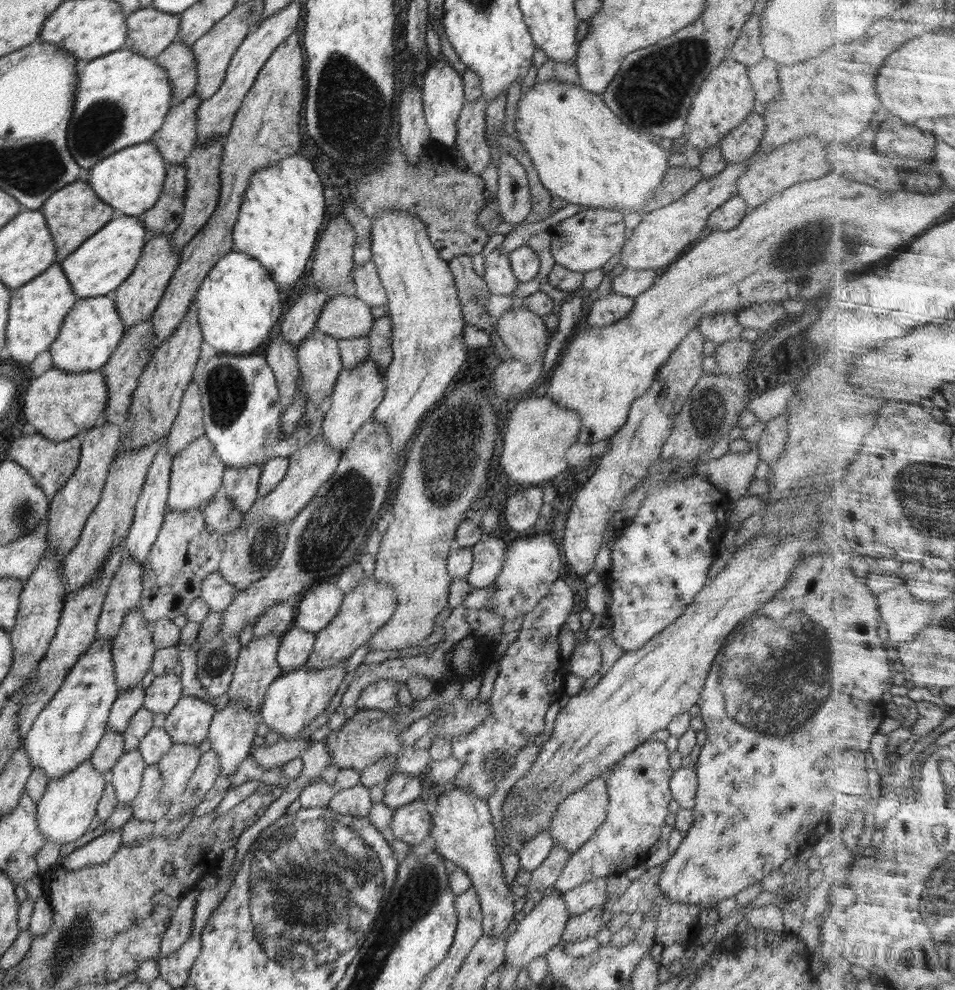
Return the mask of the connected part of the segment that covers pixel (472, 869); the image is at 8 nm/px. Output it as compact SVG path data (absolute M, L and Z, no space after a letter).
M448 787L438 797L438 805L431 812L434 848L453 867L460 867L470 880L471 888L476 891L482 910L483 932L486 936L499 937L508 931L512 923L515 898L507 887L503 867L497 858L495 846L496 828L492 825L492 815L488 803L473 792L460 787Z

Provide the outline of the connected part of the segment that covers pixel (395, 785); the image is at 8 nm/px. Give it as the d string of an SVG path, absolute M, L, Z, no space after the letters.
M393 774L385 781L384 797L381 800L390 809L414 802L422 794L422 776Z

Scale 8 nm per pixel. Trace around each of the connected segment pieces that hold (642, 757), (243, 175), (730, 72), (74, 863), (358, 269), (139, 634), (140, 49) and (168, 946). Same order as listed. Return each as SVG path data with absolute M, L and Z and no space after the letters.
M644 741L629 752L606 779L609 805L606 820L596 832L567 860L555 889L562 894L590 880L626 874L629 868L646 862L651 846L660 839L662 826L668 816L668 804L672 800L669 782L673 771L668 763L669 750L665 742Z
M300 30L294 31L289 38L278 44L270 59L264 63L250 87L249 93L243 98L242 104L236 111L231 129L225 136L225 143L221 154L220 173L220 199L217 208L214 209L208 222L197 232L195 238L191 238L181 250L178 266L171 276L164 294L157 304L156 310L151 315L151 325L154 331L153 346L160 346L177 328L189 311L189 306L195 300L195 296L204 277L212 270L212 267L225 254L234 251L233 228L242 202L244 192L248 190L250 175L255 170L274 164L283 158L296 155L300 148L300 110L304 102L304 83L306 83L304 54L300 45Z
M730 57L722 60L722 64L715 66L702 81L686 117L687 130L684 136L689 146L698 148L700 154L707 148L718 146L720 140L753 111L755 99L746 66Z
M108 831L69 855L59 857L58 864L70 870L93 864L102 864L110 860L110 857L122 843L120 831Z
M372 261L365 262L363 265L355 265L351 272L351 279L356 286L354 297L363 300L371 307L386 307L385 288L382 286L375 264Z
M138 608L125 616L120 631L113 638L111 653L114 665L114 682L119 691L141 684L157 649L151 627Z
M150 5L125 19L127 39L123 49L130 49L146 59L162 54L179 36L180 14L168 14Z
M193 887L184 896L180 897L180 904L174 911L174 916L164 932L160 946L160 957L168 956L180 946L184 945L192 936L192 922L194 917L194 907L196 907L196 898L201 890Z

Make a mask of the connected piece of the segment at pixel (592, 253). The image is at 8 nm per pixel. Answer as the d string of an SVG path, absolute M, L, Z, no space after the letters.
M585 208L572 217L566 218L552 228L551 253L559 265L573 271L586 273L602 268L624 246L624 215L612 209Z

